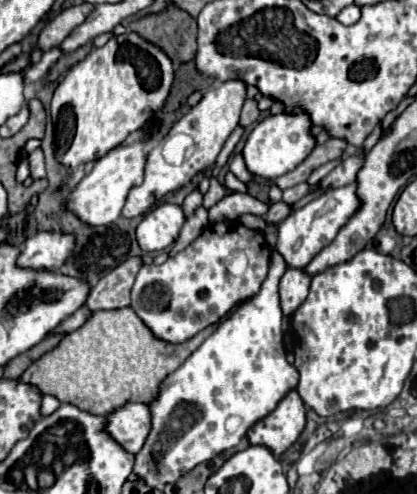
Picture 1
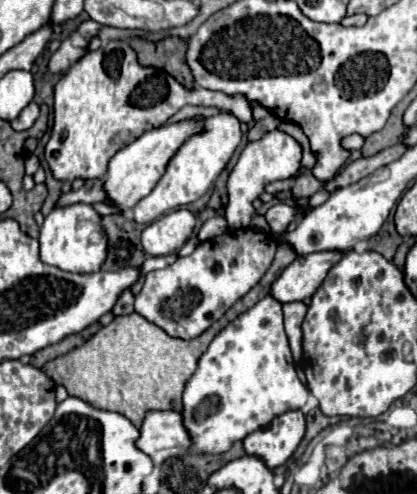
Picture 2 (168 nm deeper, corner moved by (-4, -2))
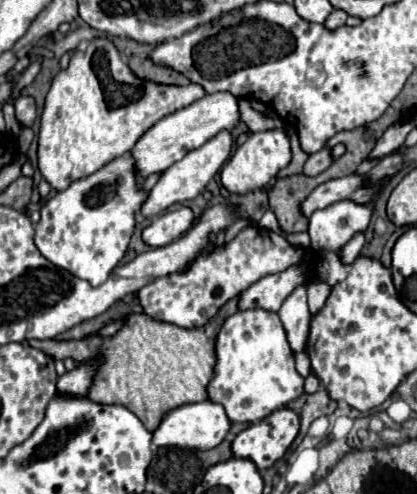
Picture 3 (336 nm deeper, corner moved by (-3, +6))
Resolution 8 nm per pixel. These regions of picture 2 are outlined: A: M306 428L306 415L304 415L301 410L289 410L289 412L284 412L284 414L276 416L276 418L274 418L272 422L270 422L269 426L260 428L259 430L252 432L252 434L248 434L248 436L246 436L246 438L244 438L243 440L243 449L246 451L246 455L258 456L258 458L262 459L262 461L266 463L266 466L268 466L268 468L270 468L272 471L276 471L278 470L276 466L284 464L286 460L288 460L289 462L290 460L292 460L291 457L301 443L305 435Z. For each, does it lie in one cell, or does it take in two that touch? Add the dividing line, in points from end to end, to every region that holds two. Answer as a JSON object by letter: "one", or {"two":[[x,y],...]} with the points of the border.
{"A":"one"}

